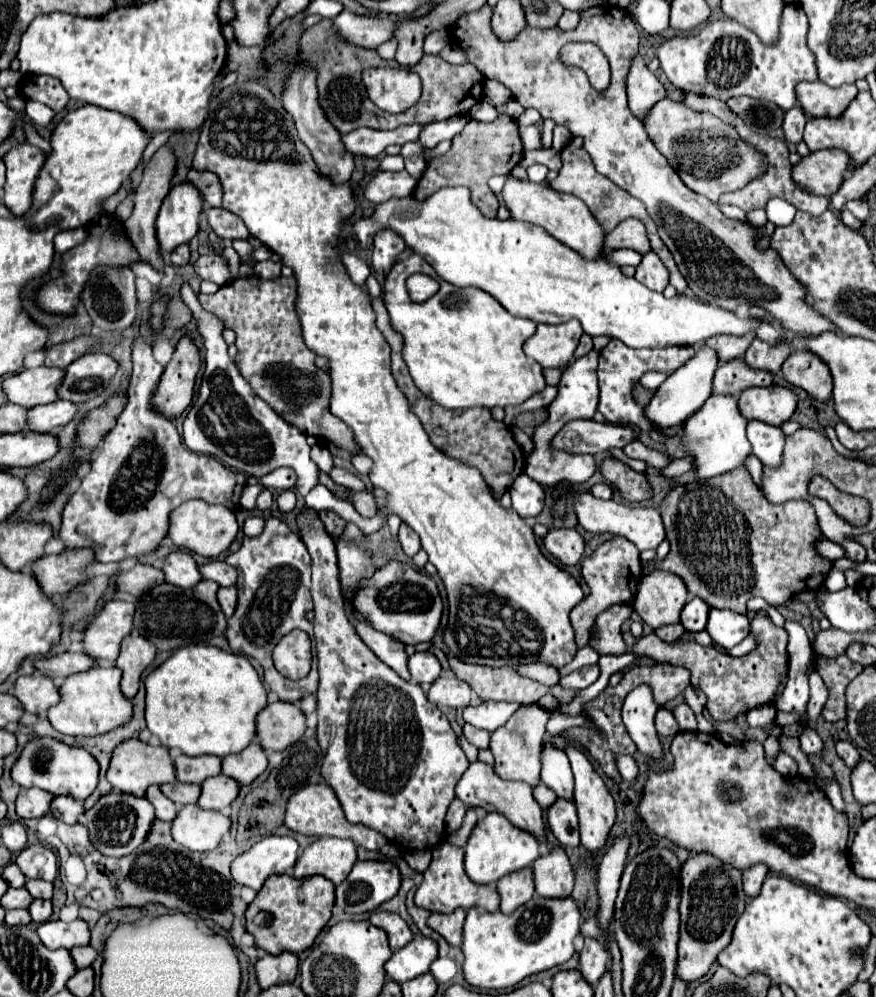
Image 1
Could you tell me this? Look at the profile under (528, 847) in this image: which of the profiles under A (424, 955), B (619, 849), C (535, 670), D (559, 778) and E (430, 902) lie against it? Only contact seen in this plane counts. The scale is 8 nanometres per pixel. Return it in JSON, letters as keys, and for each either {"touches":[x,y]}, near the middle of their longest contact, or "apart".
{"A":"apart","B":"apart","C":"apart","D":"apart","E":{"touches":[468,875]}}

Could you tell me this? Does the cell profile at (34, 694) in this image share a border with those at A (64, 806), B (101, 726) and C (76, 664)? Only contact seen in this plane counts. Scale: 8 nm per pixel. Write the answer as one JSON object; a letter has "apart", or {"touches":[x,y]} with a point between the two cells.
{"A":"apart","B":{"touches":[60,697]},"C":{"touches":[49,677]}}

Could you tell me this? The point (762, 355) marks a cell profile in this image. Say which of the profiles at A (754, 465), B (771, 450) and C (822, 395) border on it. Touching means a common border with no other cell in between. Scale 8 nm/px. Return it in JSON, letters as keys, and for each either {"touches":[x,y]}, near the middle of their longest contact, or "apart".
{"A":"apart","B":"apart","C":{"touches":[785,360]}}

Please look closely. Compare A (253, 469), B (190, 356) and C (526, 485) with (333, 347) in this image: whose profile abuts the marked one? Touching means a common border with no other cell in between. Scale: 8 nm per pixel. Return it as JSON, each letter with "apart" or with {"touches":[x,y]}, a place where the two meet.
{"A":{"touches":[311,489]},"B":"apart","C":{"touches":[519,514]}}

